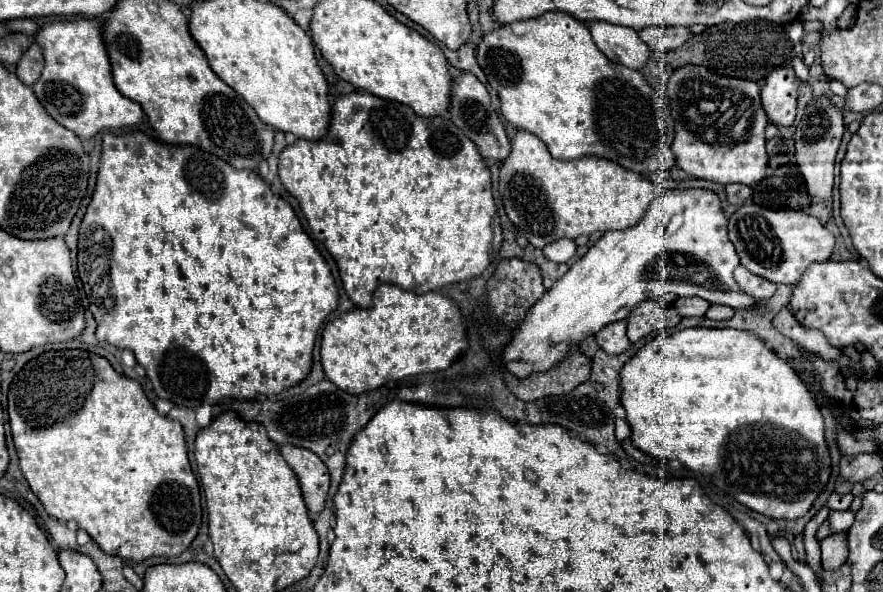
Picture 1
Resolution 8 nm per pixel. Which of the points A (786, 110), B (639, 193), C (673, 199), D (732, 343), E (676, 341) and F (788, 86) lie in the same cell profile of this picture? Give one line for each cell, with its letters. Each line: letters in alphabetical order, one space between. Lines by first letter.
A F
B
C
D E

